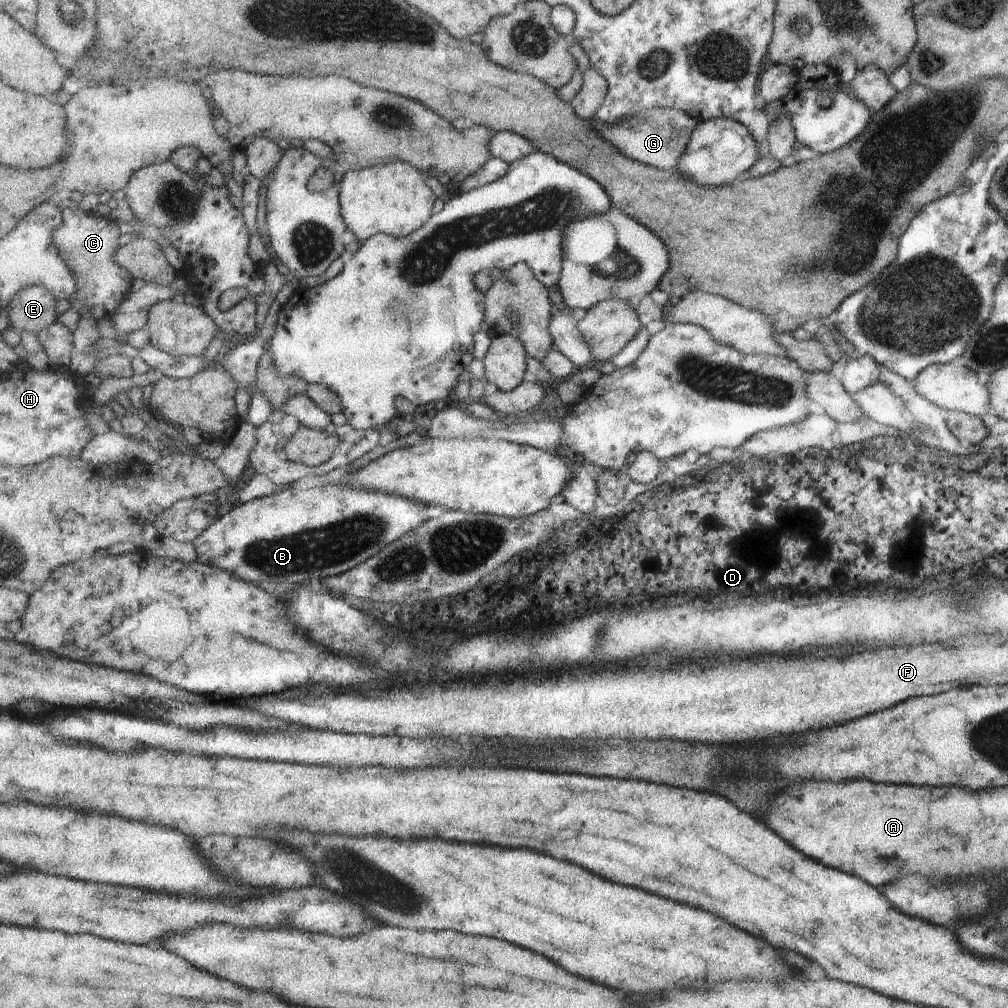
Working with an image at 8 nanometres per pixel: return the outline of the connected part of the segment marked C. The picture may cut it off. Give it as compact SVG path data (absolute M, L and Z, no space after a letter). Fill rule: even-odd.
M67 199L59 203L63 210L63 226L55 230L55 246L59 254L72 270L78 273L78 291L69 299L70 309L77 310L79 315L89 312L93 318L113 319L119 306L128 298L133 277L127 268L122 268L116 262L119 246L120 226L112 219L100 214L89 215L77 202Z

